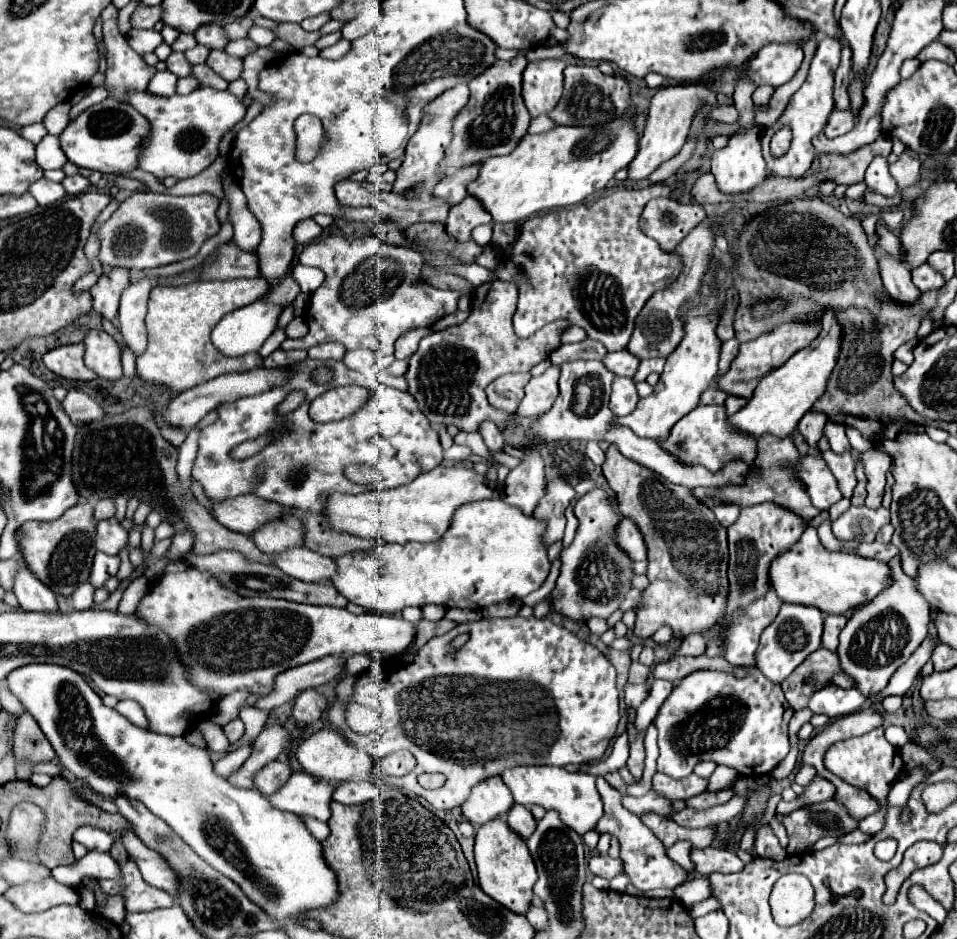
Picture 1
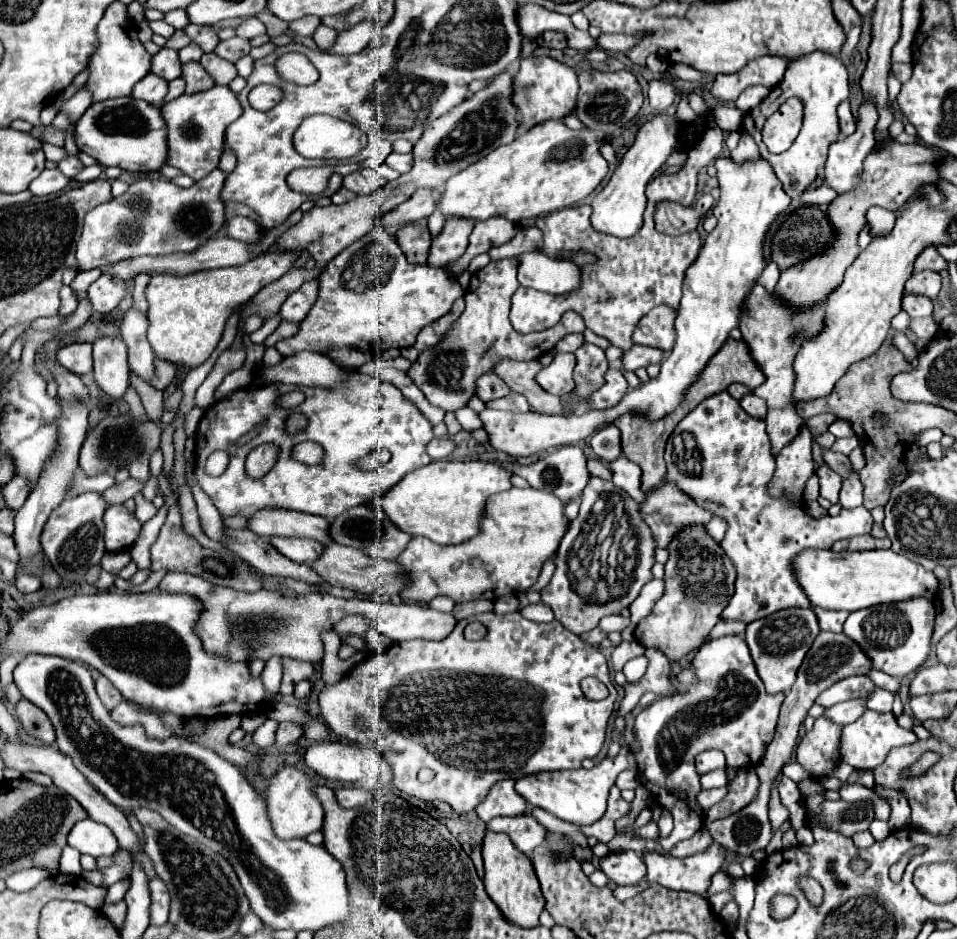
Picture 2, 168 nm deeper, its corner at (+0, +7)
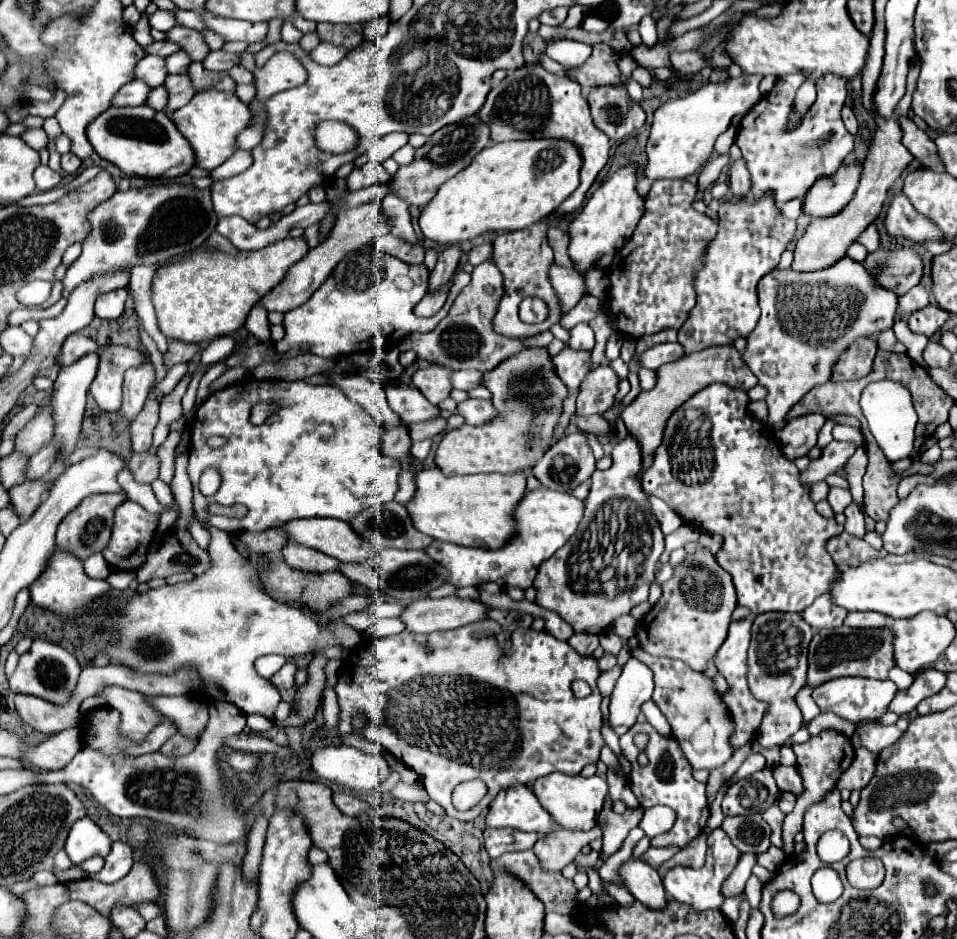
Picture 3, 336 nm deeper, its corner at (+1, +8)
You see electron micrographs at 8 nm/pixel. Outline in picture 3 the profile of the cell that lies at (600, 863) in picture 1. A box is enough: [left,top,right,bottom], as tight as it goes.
[623,858,667,910]

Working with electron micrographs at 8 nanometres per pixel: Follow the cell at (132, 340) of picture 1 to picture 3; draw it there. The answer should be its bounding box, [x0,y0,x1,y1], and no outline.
[119,366,155,424]

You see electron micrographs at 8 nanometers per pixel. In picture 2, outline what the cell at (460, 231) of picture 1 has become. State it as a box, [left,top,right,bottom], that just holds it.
[430,217,472,267]

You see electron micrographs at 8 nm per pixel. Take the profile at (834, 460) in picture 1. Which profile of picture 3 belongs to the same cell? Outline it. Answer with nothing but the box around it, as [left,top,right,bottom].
[845,502,865,538]

